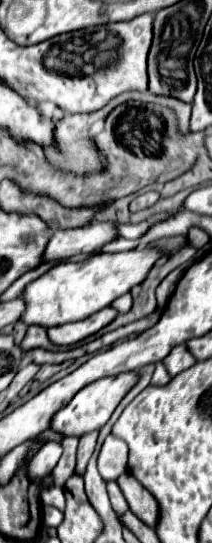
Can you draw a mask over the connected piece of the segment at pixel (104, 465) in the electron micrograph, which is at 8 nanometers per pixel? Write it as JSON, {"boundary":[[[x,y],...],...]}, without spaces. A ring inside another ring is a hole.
{"boundary":[[[108,436],[102,444],[102,450],[98,454],[98,470],[104,480],[116,480],[120,474],[126,472],[126,458],[128,458],[128,446],[124,440],[116,436]]]}

